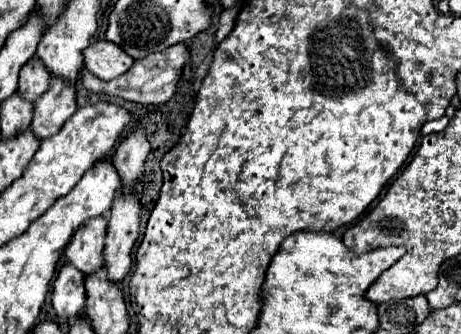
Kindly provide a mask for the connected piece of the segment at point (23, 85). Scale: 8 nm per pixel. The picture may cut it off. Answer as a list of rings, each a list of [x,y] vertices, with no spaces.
[[[35,56],[21,68],[17,94],[27,102],[35,102],[41,94],[49,90],[49,82],[51,74],[45,70],[45,64],[41,64],[41,60]]]

